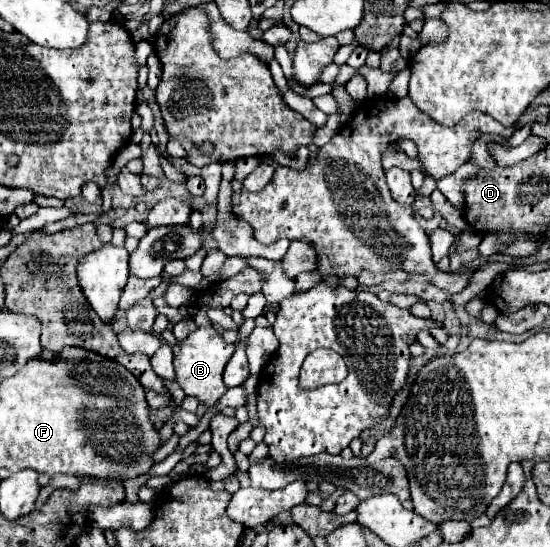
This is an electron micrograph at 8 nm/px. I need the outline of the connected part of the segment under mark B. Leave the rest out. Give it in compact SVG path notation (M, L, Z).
M209 322L201 324L179 344L179 352L175 354L173 364L179 386L185 390L187 396L195 396L207 406L213 406L227 392L227 386L223 384L223 368L227 360L233 356L233 352L235 352L235 344L227 344L223 336Z

